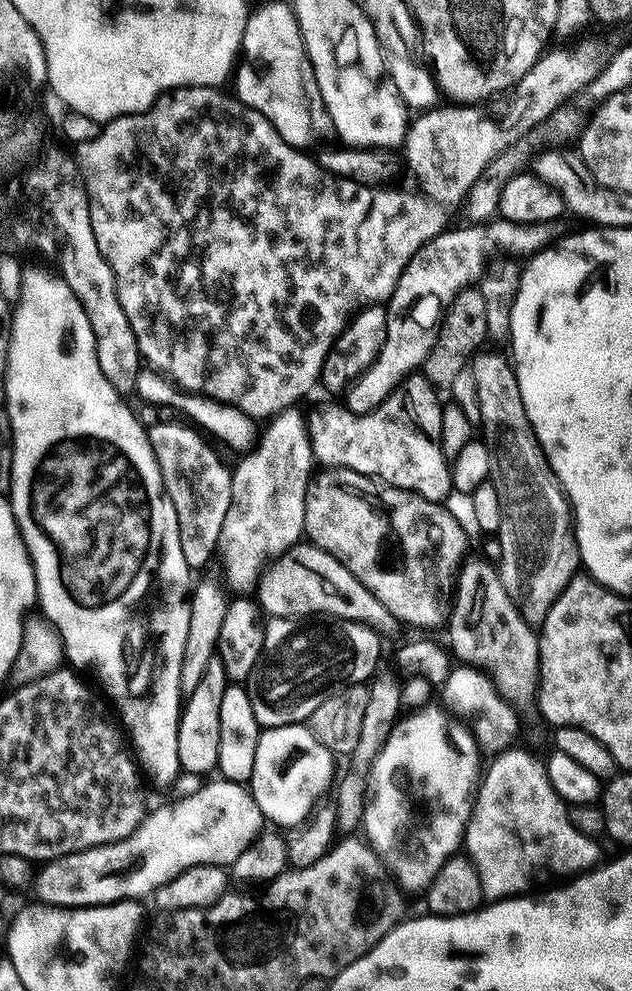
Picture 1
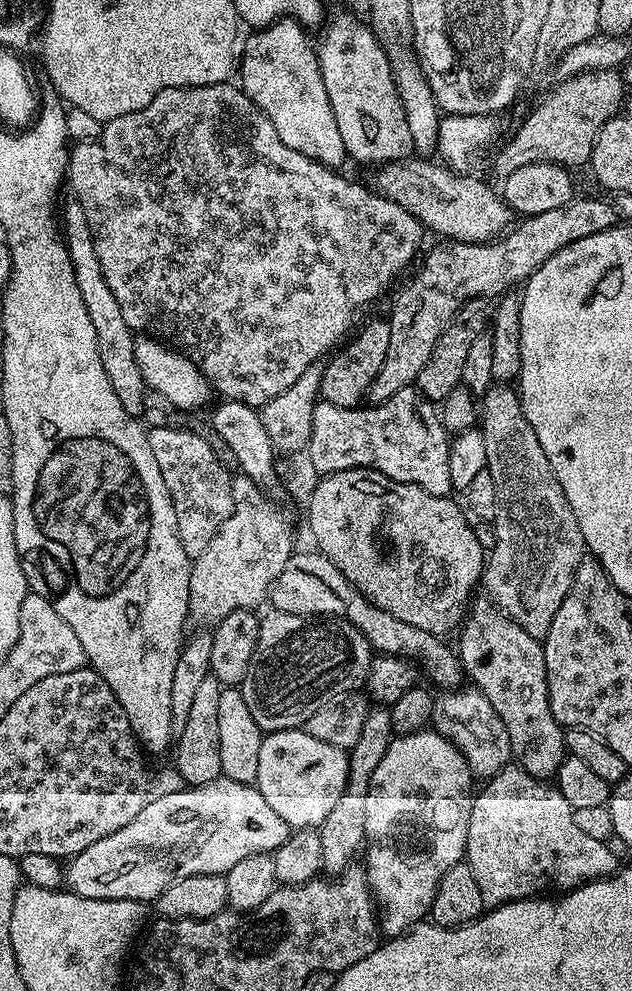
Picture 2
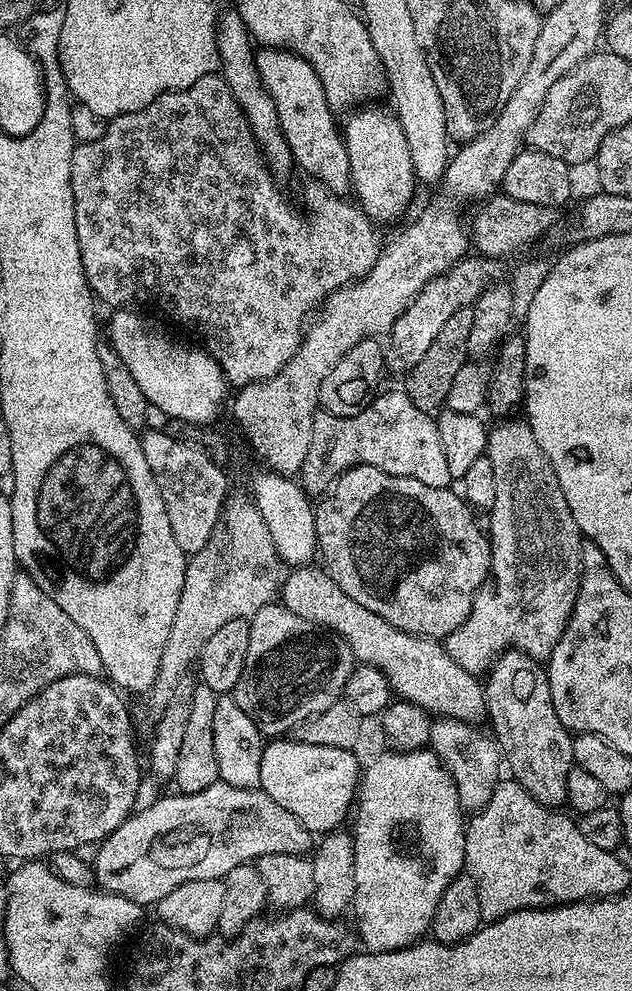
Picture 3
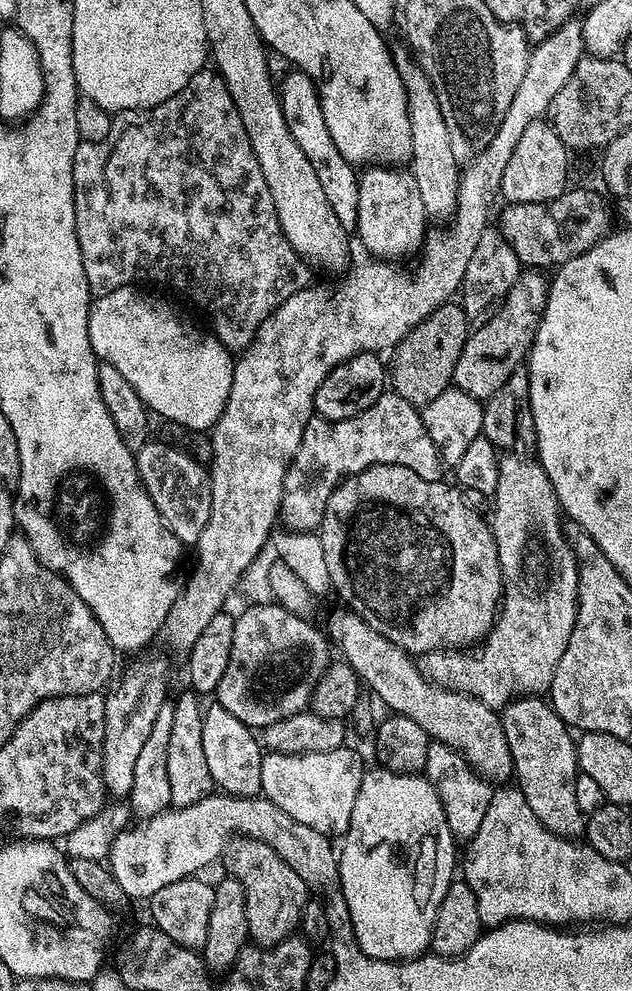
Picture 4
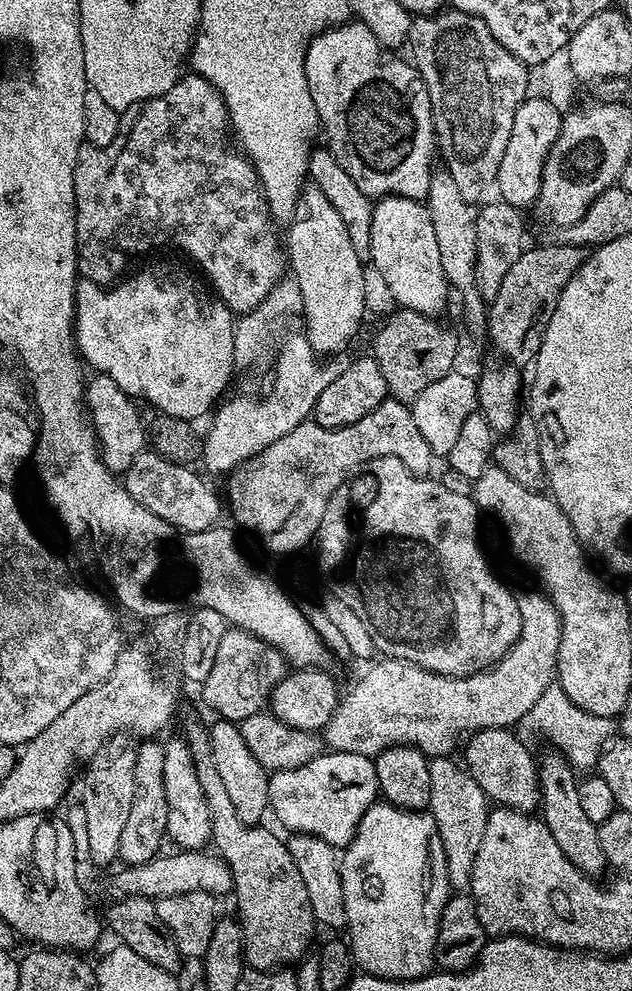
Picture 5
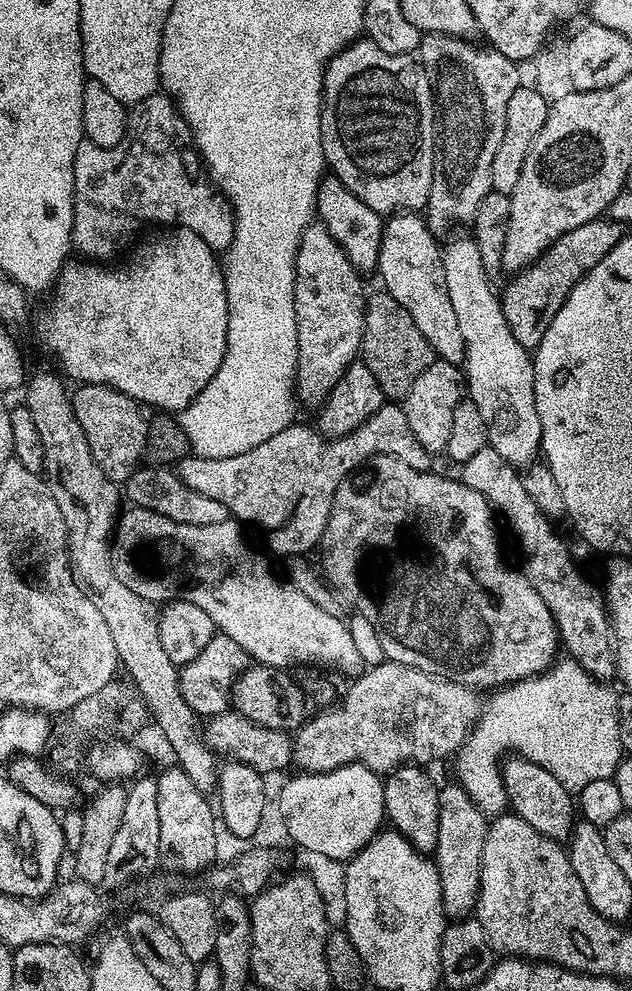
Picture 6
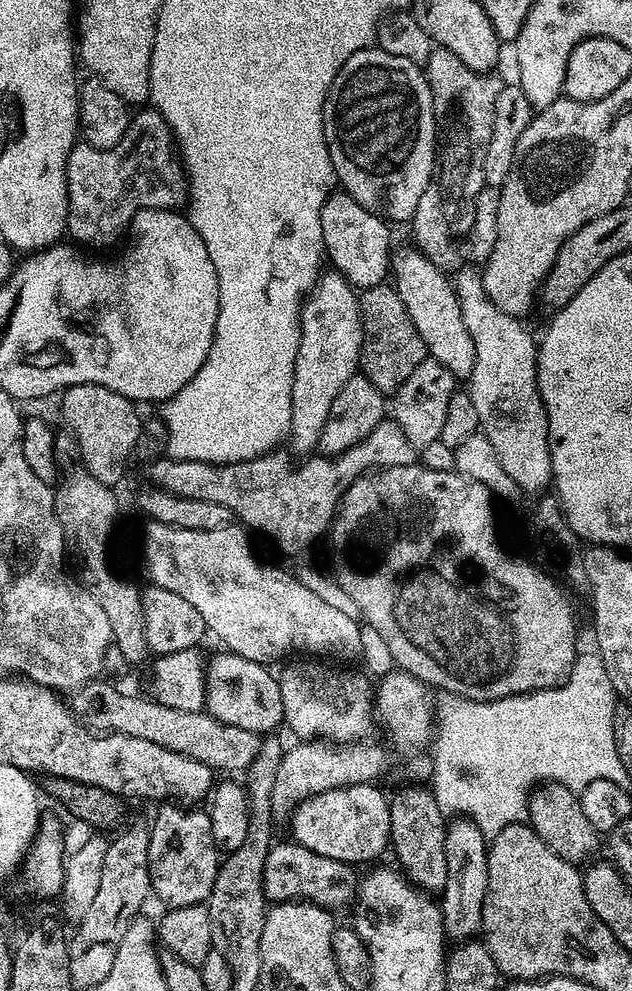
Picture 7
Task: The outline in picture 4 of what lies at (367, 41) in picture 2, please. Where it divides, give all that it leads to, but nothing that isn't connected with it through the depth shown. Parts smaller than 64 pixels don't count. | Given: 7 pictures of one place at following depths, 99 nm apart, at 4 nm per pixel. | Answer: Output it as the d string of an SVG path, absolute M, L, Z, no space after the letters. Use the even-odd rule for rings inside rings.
M371 167L359 177L359 214L356 216L355 231L360 232L360 240L373 252L376 258L396 262L399 256L419 253L426 244L424 219L426 213L422 206L420 192L416 188L416 177L404 170Z

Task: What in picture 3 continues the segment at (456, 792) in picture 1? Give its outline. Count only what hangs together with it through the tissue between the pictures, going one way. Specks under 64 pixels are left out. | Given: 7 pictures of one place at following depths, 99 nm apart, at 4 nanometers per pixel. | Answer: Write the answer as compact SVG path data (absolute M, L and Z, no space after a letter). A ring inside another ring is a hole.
M421 750L418 752L393 752L388 756L380 756L372 765L365 767L362 779L358 785L358 803L354 808L354 820L356 816L356 830L353 840L353 886L355 888L354 910L356 908L356 920L360 923L360 936L364 939L364 948L369 952L400 952L403 948L411 948L421 939L420 936L432 927L434 910L442 898L442 890L456 876L461 875L464 863L464 833L466 831L466 816L460 807L460 799L456 793L456 787L452 777L444 765L440 763L435 752Z

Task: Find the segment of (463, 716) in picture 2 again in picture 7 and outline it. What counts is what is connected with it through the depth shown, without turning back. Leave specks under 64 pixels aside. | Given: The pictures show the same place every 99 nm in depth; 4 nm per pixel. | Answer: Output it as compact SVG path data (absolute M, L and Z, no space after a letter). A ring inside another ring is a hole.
M456 818L444 829L446 834L446 886L439 893L438 903L444 934L449 941L464 942L481 935L482 906L488 889L488 844L478 826L467 818Z

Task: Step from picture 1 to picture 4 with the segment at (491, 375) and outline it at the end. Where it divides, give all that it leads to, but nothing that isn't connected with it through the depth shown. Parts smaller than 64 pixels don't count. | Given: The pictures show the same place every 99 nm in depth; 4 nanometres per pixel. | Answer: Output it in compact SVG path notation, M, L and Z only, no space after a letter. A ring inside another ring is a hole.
M504 454L499 457L498 463L498 486L494 493L496 509L490 515L490 527L500 559L502 607L492 631L486 637L486 643L479 649L481 652L476 657L466 657L464 661L449 662L446 684L449 689L476 697L488 708L500 710L517 694L532 698L551 689L558 662L562 662L562 654L566 654L576 621L578 560L575 555L572 557L571 550L560 537L559 522L550 513L544 512L548 508L548 499L551 501L554 493L550 478L539 459Z

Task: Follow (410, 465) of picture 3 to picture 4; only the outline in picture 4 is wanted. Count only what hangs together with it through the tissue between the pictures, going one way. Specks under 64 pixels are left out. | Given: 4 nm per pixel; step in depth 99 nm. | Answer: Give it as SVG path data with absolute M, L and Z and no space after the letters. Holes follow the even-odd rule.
M386 390L362 414L345 420L313 418L303 425L298 440L304 444L304 456L312 456L312 488L339 488L349 476L357 476L375 464L406 466L423 480L440 480L441 449L430 438L424 417L417 405L396 392Z

